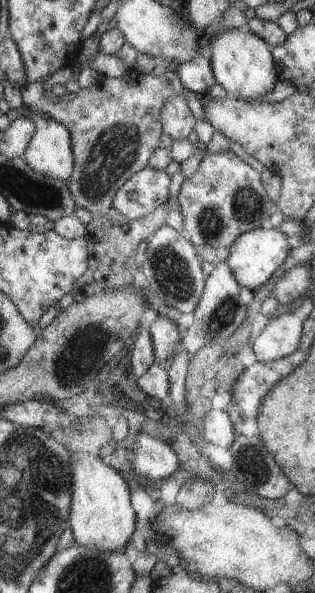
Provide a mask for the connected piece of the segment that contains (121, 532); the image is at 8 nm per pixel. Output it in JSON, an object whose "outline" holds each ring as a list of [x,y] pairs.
{"outline":[[[85,451],[72,453],[72,505],[69,521],[75,541],[108,553],[126,551],[136,531],[136,512],[132,507],[128,479],[102,461],[102,455]]]}

